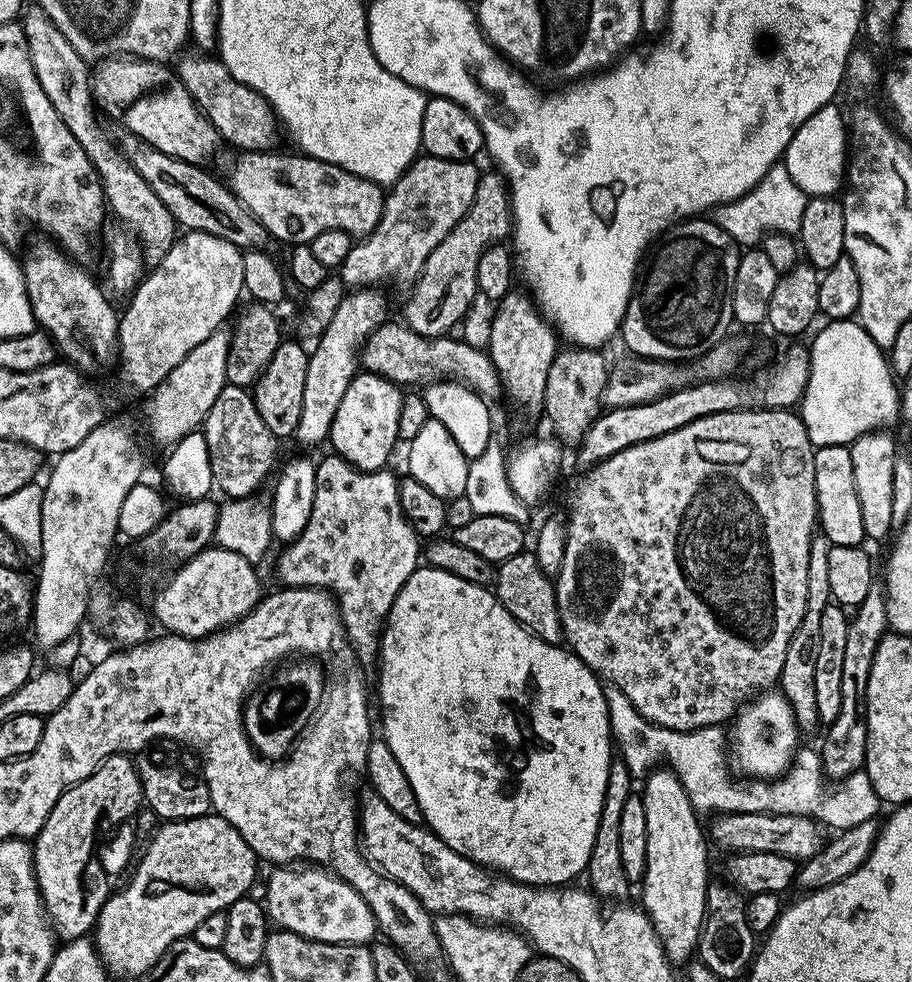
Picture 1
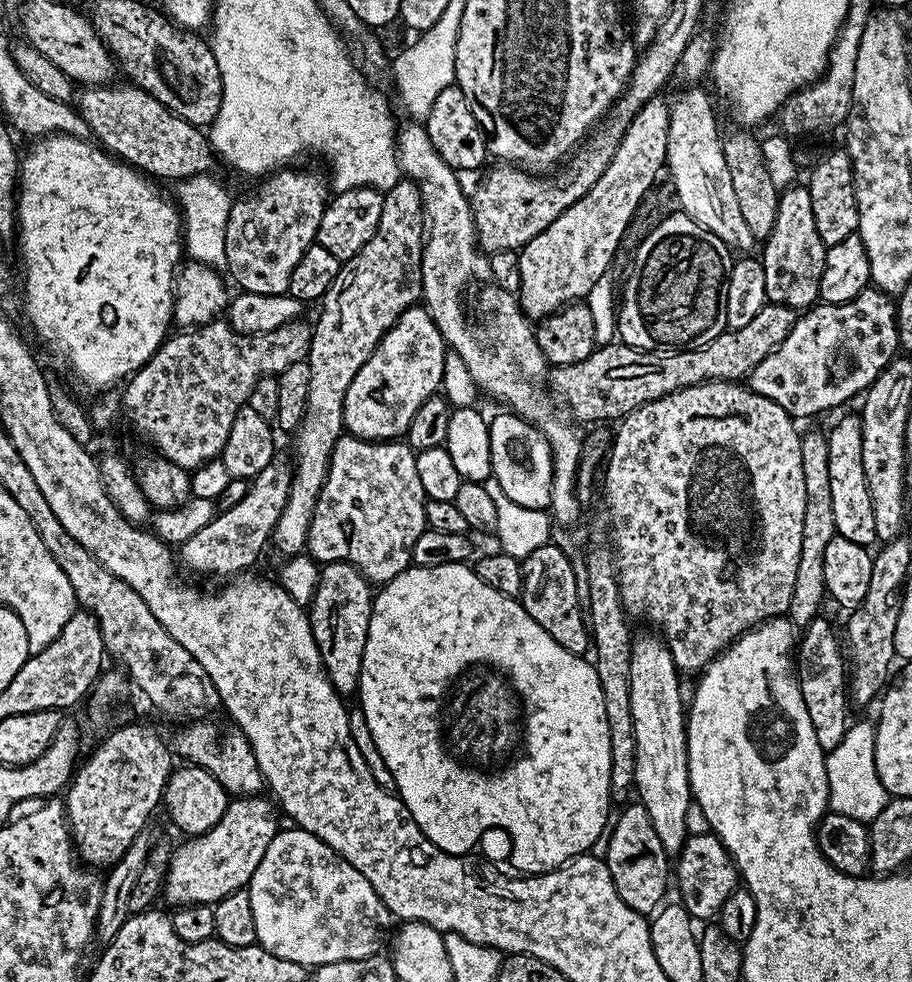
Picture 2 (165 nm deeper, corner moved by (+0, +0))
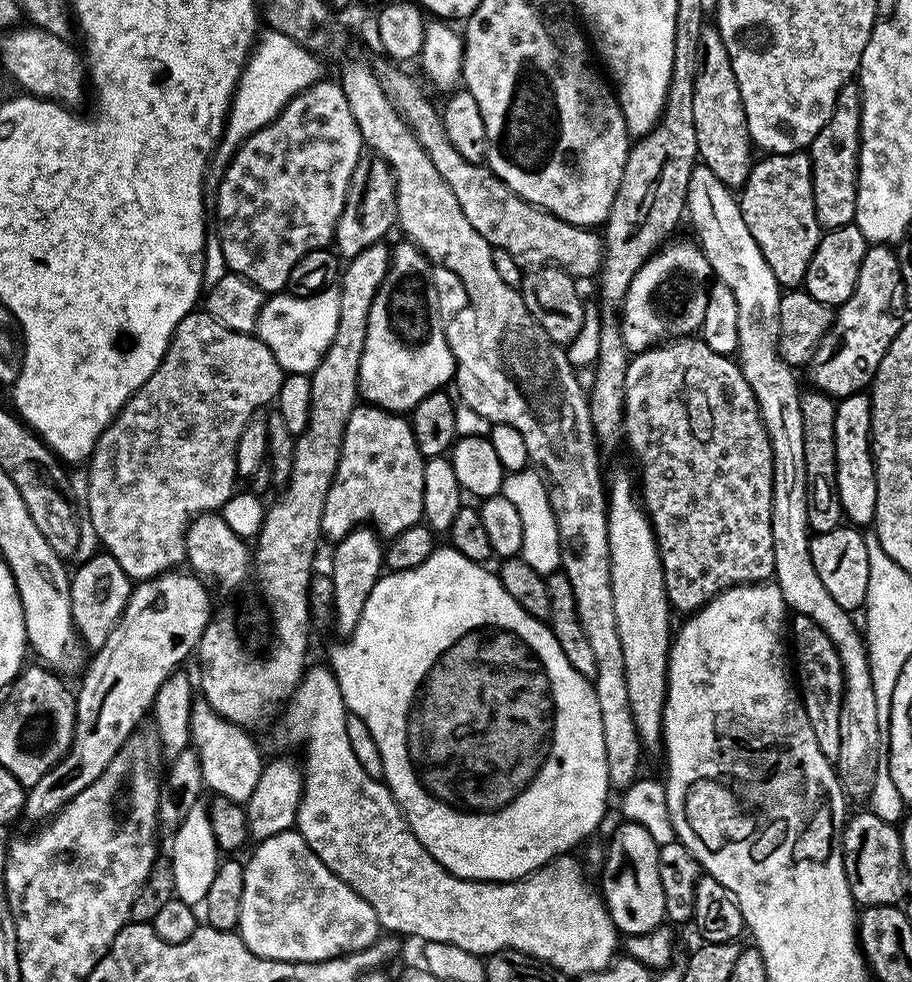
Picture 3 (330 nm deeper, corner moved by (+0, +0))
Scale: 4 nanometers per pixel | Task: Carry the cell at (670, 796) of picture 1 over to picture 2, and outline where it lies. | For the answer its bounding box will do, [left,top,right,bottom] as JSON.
[630,635,694,854]

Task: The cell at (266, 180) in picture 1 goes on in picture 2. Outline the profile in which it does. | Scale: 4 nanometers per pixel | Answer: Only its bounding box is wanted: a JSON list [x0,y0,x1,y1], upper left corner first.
[78,82,214,182]

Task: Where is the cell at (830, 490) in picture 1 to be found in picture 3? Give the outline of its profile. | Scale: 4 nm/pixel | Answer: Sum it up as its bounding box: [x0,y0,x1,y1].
[834,391,878,526]

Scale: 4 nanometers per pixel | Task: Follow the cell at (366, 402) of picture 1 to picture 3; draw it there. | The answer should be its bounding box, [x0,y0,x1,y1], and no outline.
[358,243,456,414]

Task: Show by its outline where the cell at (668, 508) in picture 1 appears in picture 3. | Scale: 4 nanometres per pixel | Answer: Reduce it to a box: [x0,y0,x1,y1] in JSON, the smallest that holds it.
[622,335,774,614]

